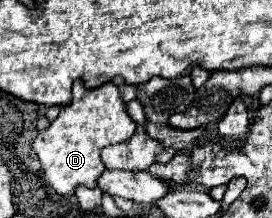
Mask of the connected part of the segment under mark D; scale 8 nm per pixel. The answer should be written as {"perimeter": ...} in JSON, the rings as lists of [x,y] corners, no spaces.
{"perimeter":[[[74,81],[72,103],[64,105],[60,115],[48,129],[38,131],[34,139],[34,153],[42,163],[46,181],[58,195],[70,197],[76,185],[96,187],[98,177],[104,173],[100,149],[112,143],[122,143],[134,133],[136,123],[126,115],[124,101],[114,83],[104,83],[96,89],[86,89],[84,81]]]}

